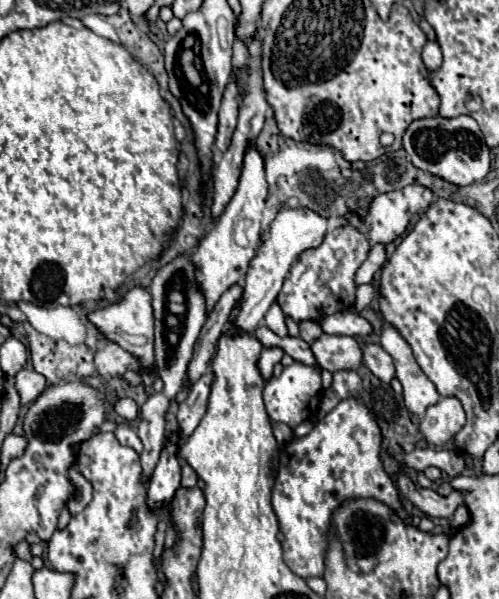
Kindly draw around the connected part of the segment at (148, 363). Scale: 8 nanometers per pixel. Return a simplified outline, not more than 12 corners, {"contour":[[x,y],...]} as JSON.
{"contour":[[146,289],[88,317],[144,369],[154,369],[154,319]]}

